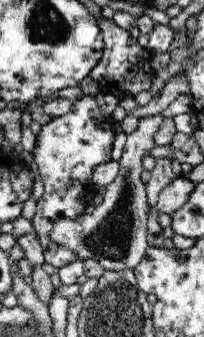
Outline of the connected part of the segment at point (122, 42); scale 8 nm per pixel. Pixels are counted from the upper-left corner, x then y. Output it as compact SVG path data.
M102 17L99 26L103 35L102 61L92 69L89 77L98 82L104 94L114 94L121 101L130 104L138 93L149 91L151 87L152 77L154 78L156 73L150 66L154 52L138 45L137 39L132 38L127 29L116 25L113 19Z

